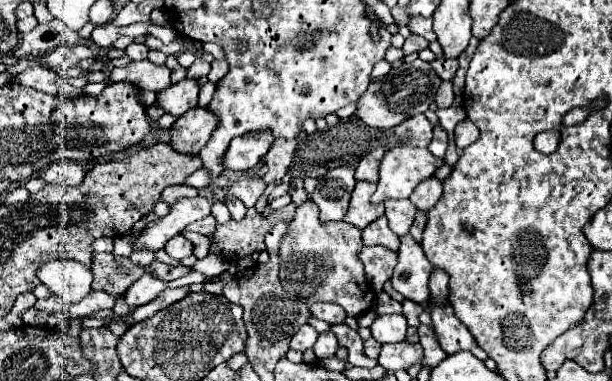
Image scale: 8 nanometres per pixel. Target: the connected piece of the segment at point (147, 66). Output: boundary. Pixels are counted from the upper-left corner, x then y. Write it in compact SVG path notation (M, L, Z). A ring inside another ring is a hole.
M149 60L131 62L123 68L113 68L109 74L109 82L133 82L141 90L159 92L171 84L171 70L167 66L157 66Z

